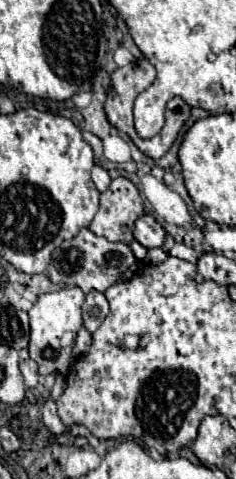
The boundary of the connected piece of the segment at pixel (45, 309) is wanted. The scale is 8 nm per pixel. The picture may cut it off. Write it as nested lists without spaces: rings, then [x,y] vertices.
[[[65,287],[55,293],[45,293],[37,299],[37,303],[29,311],[29,323],[31,323],[31,333],[29,333],[29,355],[31,359],[39,365],[39,375],[49,375],[53,371],[61,371],[63,367],[69,365],[71,355],[61,353],[59,339],[63,333],[71,331],[77,333],[79,327],[83,325],[81,321],[81,305],[85,301],[85,295],[79,287]]]

